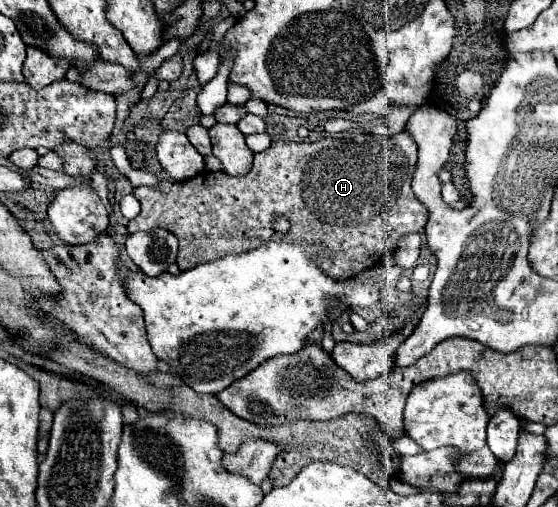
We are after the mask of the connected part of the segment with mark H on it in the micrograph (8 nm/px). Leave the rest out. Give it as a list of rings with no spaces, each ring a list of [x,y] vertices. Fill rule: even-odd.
[[[406,131],[382,143],[382,137],[368,137],[354,133],[346,137],[324,137],[314,143],[290,143],[274,141],[266,151],[254,155],[252,169],[244,177],[232,177],[226,173],[202,171],[200,175],[170,183],[160,181],[154,187],[136,187],[132,193],[142,205],[142,211],[132,219],[126,229],[128,233],[148,229],[168,229],[180,241],[176,265],[180,271],[192,269],[206,261],[214,261],[228,253],[244,253],[260,247],[260,243],[272,241],[322,241],[332,247],[334,257],[320,261],[326,275],[334,279],[348,279],[358,271],[378,265],[386,255],[398,249],[398,241],[404,235],[420,233],[426,227],[428,211],[414,197],[410,189],[412,173],[416,165],[416,143]],[[274,217],[286,217],[290,221],[288,233],[276,233],[272,229]]]

